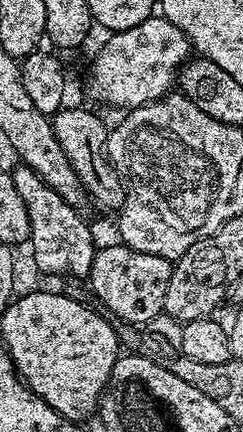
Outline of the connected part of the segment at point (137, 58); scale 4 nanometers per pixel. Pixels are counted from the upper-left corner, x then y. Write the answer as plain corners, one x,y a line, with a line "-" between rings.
161,17
148,18
132,29
111,34
109,38
99,49
86,79
87,97
106,107
133,109
166,98
177,84
179,71
192,55
187,35
176,29
172,21

